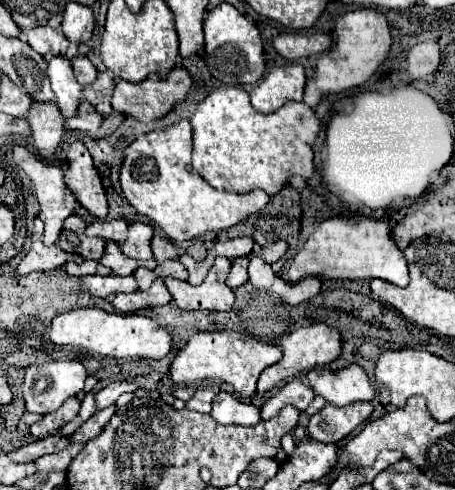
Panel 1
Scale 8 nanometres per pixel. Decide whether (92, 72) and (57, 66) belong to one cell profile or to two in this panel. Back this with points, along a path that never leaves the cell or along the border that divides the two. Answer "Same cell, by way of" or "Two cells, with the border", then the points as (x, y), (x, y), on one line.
Two cells, with the border (69, 60), (69, 62), (72, 62), (73, 74), (76, 76), (76, 79), (83, 86)

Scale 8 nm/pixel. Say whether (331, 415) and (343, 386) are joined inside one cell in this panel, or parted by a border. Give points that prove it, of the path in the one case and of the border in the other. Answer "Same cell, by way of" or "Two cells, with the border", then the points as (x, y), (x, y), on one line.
Two cells, with the border (327, 404), (345, 407), (355, 402), (371, 402)

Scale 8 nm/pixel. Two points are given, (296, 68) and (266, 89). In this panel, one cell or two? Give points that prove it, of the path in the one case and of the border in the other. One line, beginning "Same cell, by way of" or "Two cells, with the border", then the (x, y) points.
Same cell, by way of (297, 81)

